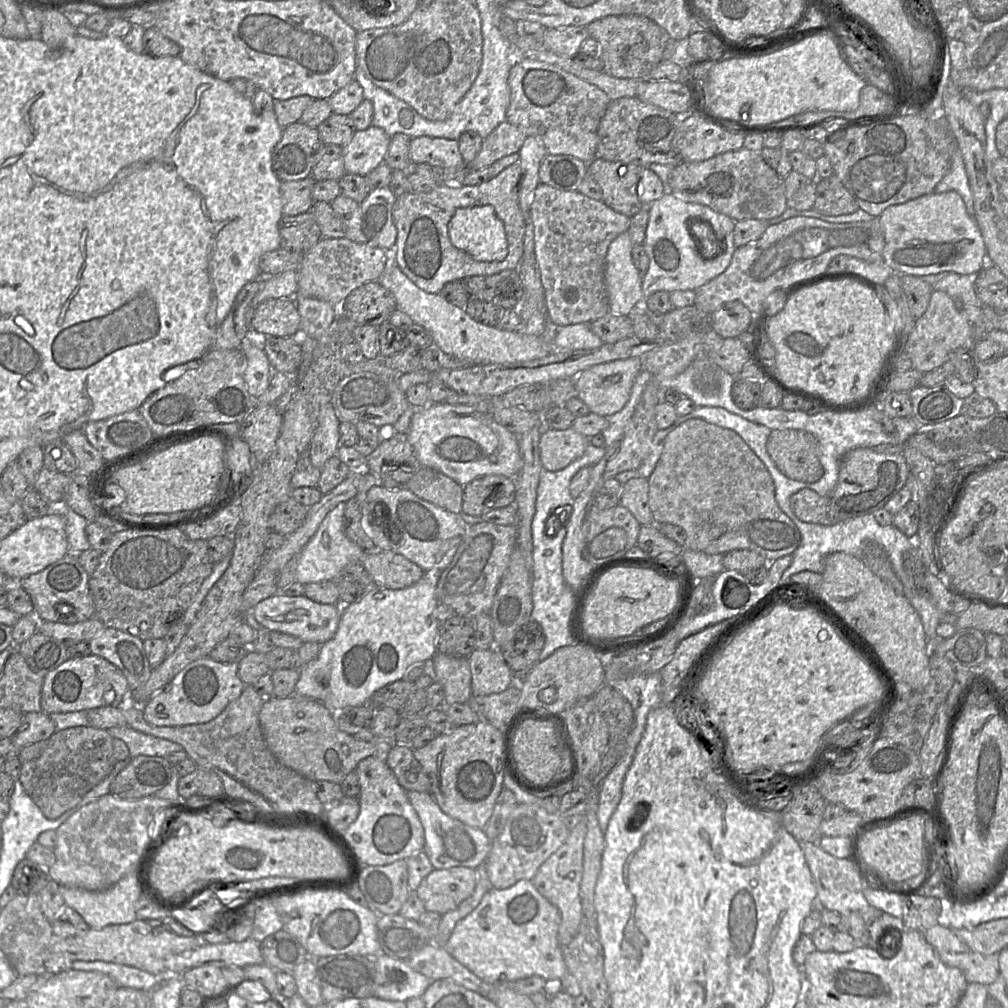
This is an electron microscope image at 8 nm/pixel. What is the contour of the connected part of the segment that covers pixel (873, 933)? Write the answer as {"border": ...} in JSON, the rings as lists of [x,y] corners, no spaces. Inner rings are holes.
{"border":[[[870,905],[868,911],[863,915],[863,918],[865,928],[859,945],[878,951],[883,958],[893,958],[895,952],[889,955],[880,950],[879,946],[883,944],[880,938],[885,932],[889,932],[890,930],[901,931],[904,929],[902,918],[894,917]]]}

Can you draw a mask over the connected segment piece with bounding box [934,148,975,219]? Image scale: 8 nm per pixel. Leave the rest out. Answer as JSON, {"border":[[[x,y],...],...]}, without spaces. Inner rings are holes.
{"border":[[[958,148],[952,156],[949,171],[934,190],[936,193],[947,191],[957,192],[962,197],[968,214],[975,219],[974,198],[966,174],[964,160]]]}

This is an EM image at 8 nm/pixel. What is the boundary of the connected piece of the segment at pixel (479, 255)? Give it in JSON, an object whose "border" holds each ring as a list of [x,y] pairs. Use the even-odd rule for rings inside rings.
{"border":[[[490,205],[458,208],[448,224],[451,243],[479,261],[502,261],[508,244],[502,221]]]}

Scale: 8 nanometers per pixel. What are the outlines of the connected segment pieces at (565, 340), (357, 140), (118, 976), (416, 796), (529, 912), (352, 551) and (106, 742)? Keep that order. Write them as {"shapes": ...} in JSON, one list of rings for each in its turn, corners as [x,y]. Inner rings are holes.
{"shapes":[[[[589,324],[557,326],[554,350],[591,350],[602,344],[602,340],[593,333]]],[[[380,127],[356,130],[350,142],[342,147],[346,173],[367,176],[384,163],[390,140]]],[[[76,960],[72,963],[72,969],[82,971],[98,971],[111,977],[119,987],[135,988],[142,991],[152,991],[156,984],[170,977],[182,977],[183,973],[163,971],[152,974],[141,969],[105,961]]],[[[407,791],[407,793],[424,828],[424,851],[434,869],[459,866],[476,869],[484,863],[491,846],[484,829],[473,828],[445,814],[429,792]]],[[[523,879],[506,889],[490,888],[479,905],[456,923],[445,948],[457,961],[489,984],[514,982],[530,976],[545,980],[561,979],[567,973],[567,966],[558,940],[560,924],[558,908],[538,892],[531,880]]],[[[339,502],[319,524],[316,532],[298,554],[295,581],[305,585],[311,582],[337,580],[344,567],[362,562],[365,551],[348,539],[343,532],[345,502]]],[[[91,726],[56,731],[38,758],[22,764],[19,781],[46,818],[57,819],[75,807],[111,773],[117,762],[112,741],[107,730]]]]}

